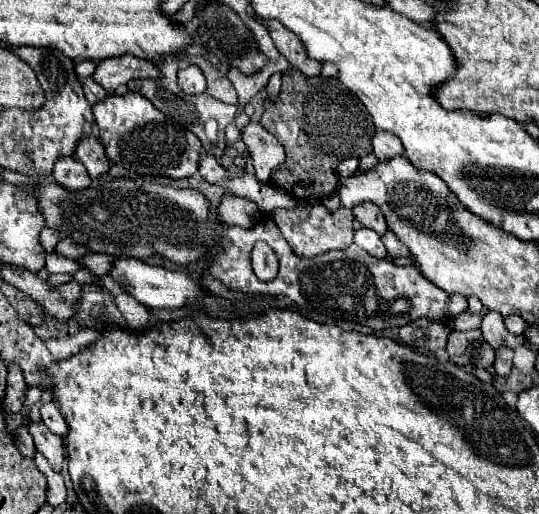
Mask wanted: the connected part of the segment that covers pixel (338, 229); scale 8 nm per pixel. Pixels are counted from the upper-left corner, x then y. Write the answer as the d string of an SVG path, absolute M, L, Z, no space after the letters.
M304 205L296 209L274 209L274 221L278 229L282 231L284 239L292 247L292 251L300 257L316 257L332 249L346 249L352 243L354 229L352 211L346 211L346 207L340 207L338 211L328 211L324 205Z

